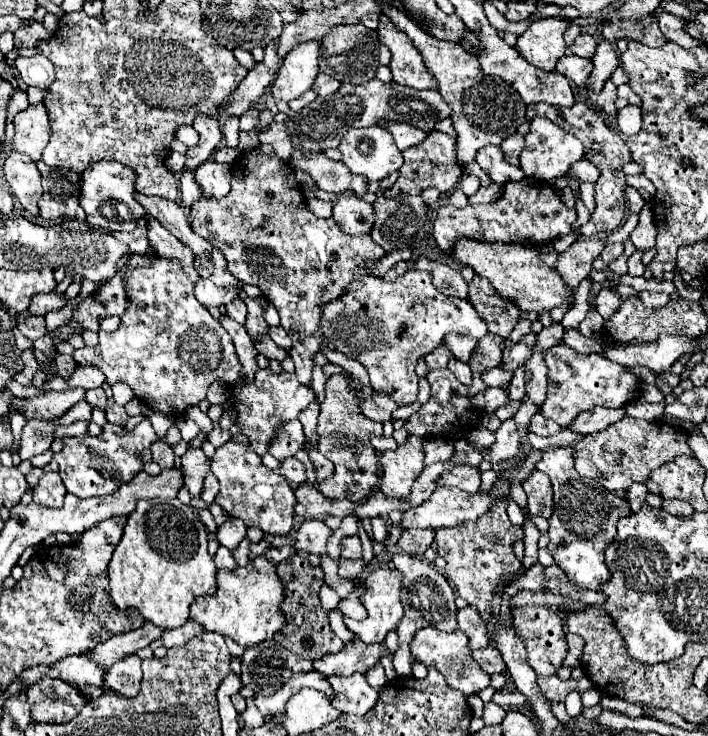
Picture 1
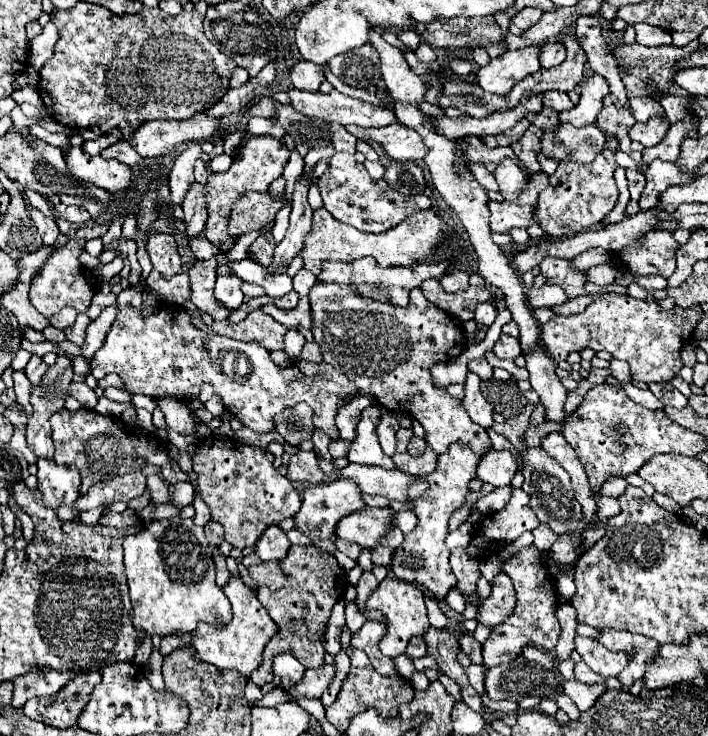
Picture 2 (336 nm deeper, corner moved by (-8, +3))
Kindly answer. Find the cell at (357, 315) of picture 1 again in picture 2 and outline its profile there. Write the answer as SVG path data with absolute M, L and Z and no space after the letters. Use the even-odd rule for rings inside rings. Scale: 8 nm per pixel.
M314 284L308 300L312 314L312 334L320 344L324 362L328 362L330 366L340 366L340 370L344 370L346 374L352 372L352 380L360 388L360 394L370 394L388 410L404 412L416 418L426 430L426 444L430 444L436 454L444 454L454 442L468 446L478 456L488 454L492 442L486 430L468 418L460 400L452 398L452 402L446 402L446 394L434 388L430 380L430 366L456 358L468 346L466 332L458 320L454 322L448 312L428 302L420 288L414 288L410 292L410 304L406 308L360 296L356 294L356 284Z

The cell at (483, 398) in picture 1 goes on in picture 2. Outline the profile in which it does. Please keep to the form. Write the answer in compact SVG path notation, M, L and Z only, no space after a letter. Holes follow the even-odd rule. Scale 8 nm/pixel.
M468 372L466 382L464 382L464 400L462 400L462 404L464 404L466 414L470 416L472 422L480 424L482 428L490 428L494 424L494 420L492 420L492 406L482 396L480 384L482 384L480 376L474 374L474 372Z

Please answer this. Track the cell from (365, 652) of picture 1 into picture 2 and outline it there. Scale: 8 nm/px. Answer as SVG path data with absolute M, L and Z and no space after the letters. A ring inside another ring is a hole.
M324 664L320 668L308 668L300 684L288 688L288 692L294 698L320 698L328 690L334 674L336 674L334 664Z

